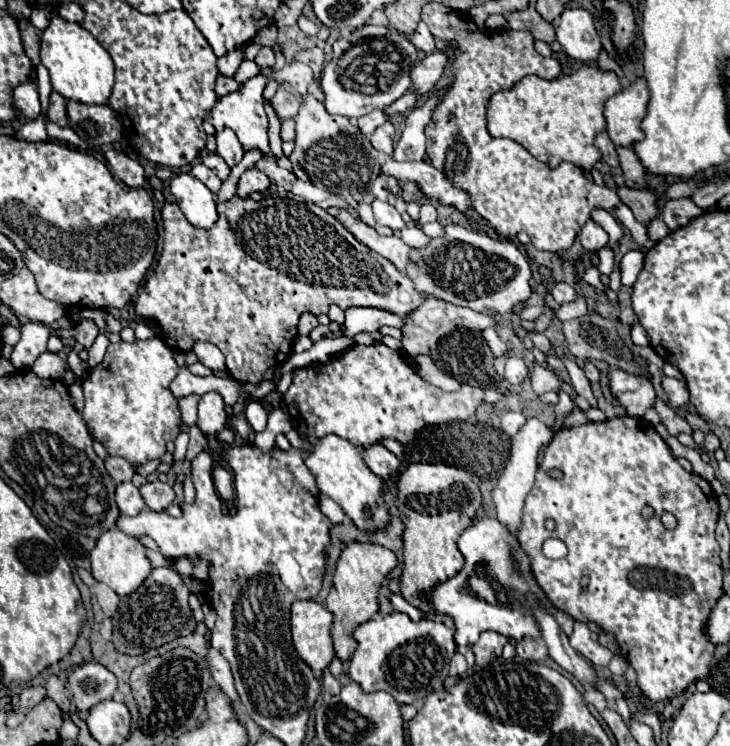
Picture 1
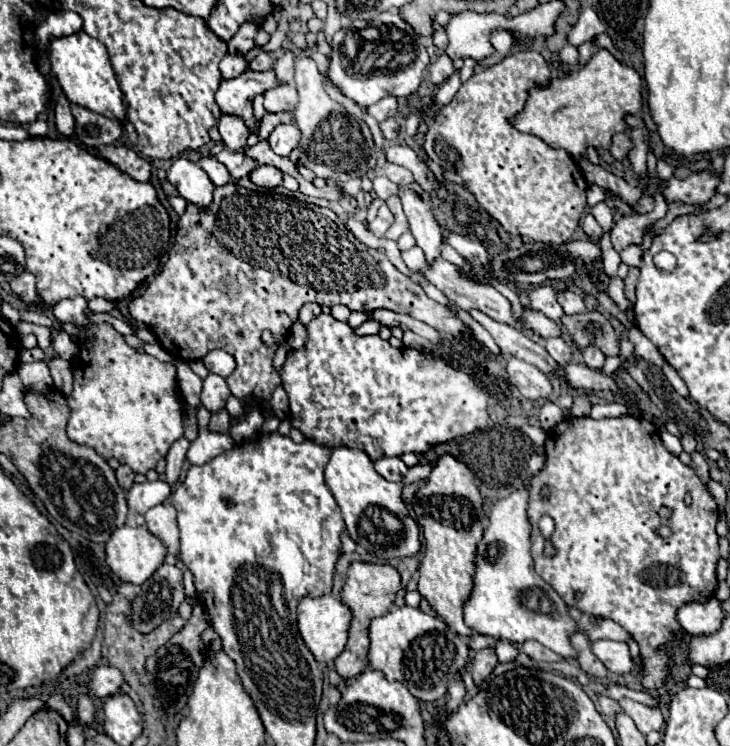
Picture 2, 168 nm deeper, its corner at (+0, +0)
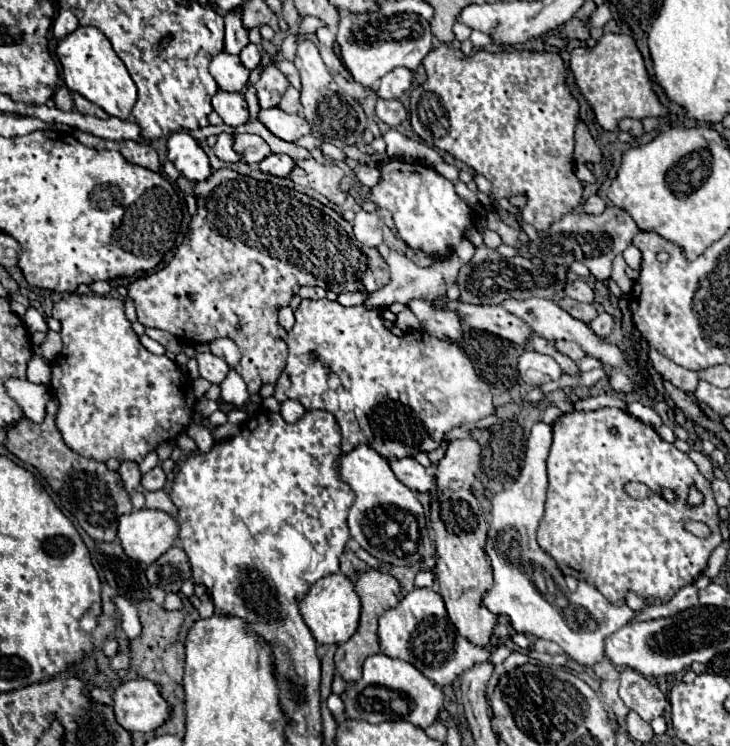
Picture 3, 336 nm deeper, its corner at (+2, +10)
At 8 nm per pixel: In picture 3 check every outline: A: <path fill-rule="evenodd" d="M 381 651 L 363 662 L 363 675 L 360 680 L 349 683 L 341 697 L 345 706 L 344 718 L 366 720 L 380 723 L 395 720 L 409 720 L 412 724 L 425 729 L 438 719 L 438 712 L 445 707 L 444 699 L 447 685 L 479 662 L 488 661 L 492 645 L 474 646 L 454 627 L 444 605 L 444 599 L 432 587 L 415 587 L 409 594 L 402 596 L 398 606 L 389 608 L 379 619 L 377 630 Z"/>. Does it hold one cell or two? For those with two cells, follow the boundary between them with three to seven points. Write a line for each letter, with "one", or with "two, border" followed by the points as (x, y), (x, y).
A: two, border (380, 651), (392, 657), (409, 661), (429, 679), (444, 689)

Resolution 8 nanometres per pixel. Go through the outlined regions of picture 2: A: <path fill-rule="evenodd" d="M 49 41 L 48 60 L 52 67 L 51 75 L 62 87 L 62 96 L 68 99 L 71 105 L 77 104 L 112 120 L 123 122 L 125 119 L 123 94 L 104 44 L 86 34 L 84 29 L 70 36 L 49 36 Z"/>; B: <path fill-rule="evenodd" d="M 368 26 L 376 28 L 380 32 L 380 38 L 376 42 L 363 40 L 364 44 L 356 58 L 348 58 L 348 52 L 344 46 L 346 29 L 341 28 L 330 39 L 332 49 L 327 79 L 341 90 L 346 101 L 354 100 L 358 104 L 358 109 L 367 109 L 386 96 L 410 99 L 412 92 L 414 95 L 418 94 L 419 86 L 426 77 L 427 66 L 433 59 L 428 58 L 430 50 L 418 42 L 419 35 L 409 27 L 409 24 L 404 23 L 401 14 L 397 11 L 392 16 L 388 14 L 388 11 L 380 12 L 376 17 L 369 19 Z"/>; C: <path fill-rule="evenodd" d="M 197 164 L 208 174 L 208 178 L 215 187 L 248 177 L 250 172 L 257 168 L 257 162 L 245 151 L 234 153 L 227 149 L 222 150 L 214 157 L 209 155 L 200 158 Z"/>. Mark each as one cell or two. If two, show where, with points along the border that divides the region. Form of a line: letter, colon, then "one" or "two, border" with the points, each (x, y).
A: one
B: one
C: two, border (212, 158), (215, 158), (227, 170), (232, 180)

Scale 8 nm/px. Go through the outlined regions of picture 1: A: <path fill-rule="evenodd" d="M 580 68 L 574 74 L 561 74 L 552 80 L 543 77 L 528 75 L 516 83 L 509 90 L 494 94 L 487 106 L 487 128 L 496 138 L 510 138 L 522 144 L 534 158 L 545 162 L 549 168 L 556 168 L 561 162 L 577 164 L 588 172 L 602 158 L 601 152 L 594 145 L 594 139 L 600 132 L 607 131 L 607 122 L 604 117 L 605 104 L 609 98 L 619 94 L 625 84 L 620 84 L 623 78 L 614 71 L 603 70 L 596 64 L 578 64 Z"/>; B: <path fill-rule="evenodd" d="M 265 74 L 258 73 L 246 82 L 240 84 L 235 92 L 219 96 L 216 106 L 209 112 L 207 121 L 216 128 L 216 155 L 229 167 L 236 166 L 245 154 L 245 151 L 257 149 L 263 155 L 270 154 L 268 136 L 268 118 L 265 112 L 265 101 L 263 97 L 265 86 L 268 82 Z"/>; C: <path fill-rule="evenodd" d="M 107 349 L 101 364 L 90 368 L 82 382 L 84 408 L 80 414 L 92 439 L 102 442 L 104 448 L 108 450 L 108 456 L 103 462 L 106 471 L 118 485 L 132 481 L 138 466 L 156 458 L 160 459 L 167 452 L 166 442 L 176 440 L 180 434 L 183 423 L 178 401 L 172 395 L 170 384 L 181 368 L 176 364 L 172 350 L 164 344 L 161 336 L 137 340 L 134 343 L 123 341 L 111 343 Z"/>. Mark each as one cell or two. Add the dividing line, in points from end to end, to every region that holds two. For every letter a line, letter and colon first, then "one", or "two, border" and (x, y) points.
A: one
B: two, border (216, 133), (224, 127), (229, 127), (235, 133), (244, 151)
C: two, border (108, 455), (123, 457), (135, 469)

